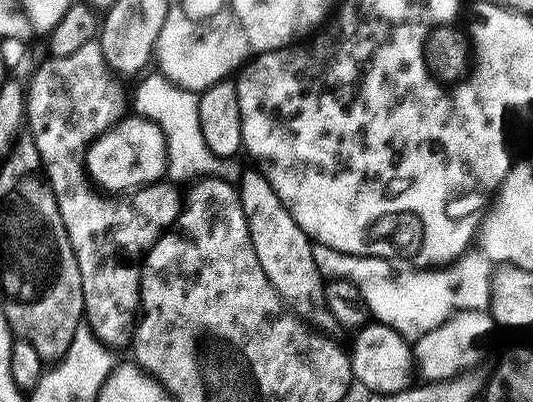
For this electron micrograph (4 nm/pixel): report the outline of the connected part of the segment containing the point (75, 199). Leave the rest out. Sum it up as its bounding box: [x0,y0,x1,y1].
[25,42,185,349]

